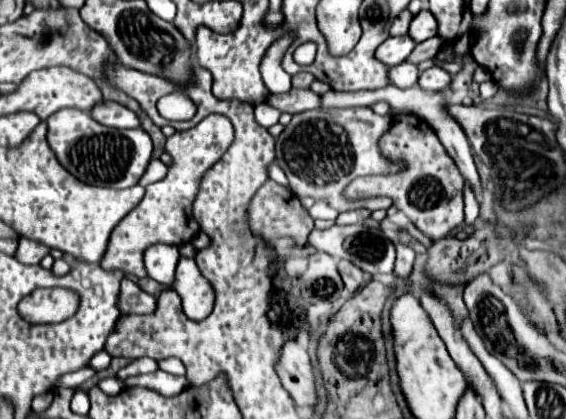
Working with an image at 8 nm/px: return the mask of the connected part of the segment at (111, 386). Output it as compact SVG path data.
M112 376L112 378L104 378L100 384L98 384L106 394L110 394L110 396L114 396L114 394L118 394L122 388L124 388L124 380L120 380L120 378L116 378L116 376Z

